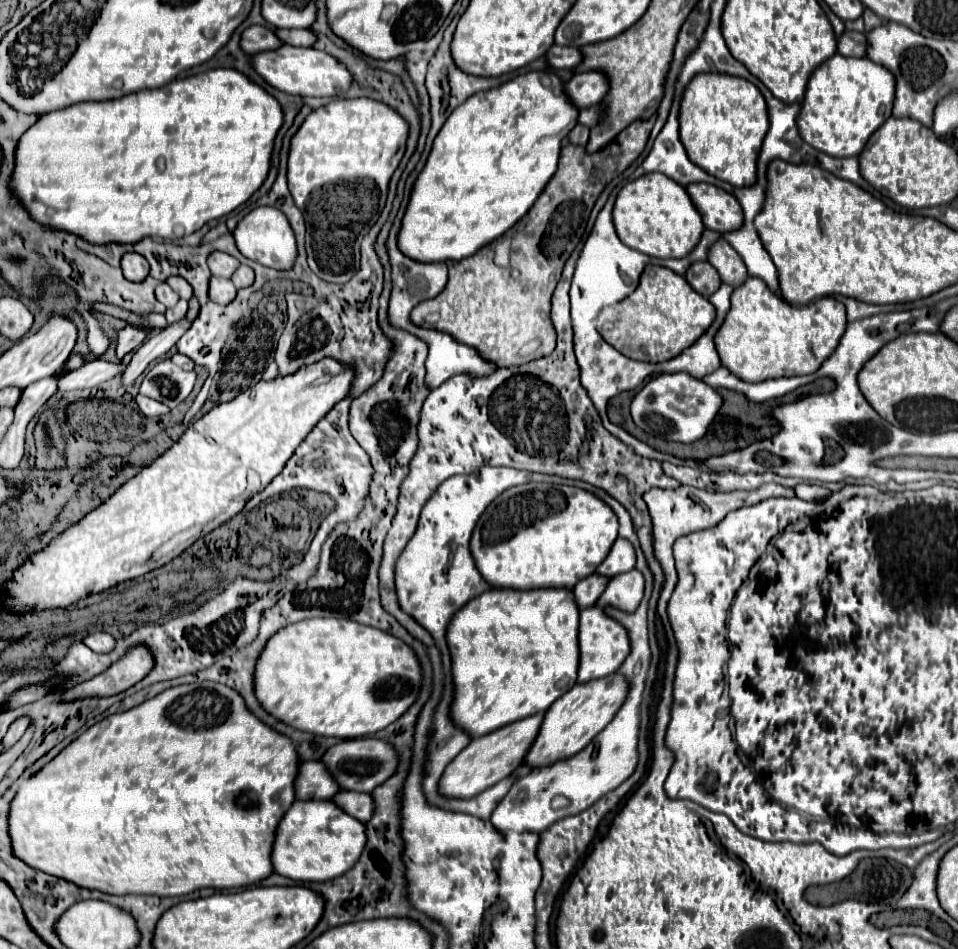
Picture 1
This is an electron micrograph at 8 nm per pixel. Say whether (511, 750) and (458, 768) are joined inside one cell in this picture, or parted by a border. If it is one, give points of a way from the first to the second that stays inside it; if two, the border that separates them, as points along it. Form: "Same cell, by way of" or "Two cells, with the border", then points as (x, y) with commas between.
Same cell, by way of (504, 758)

